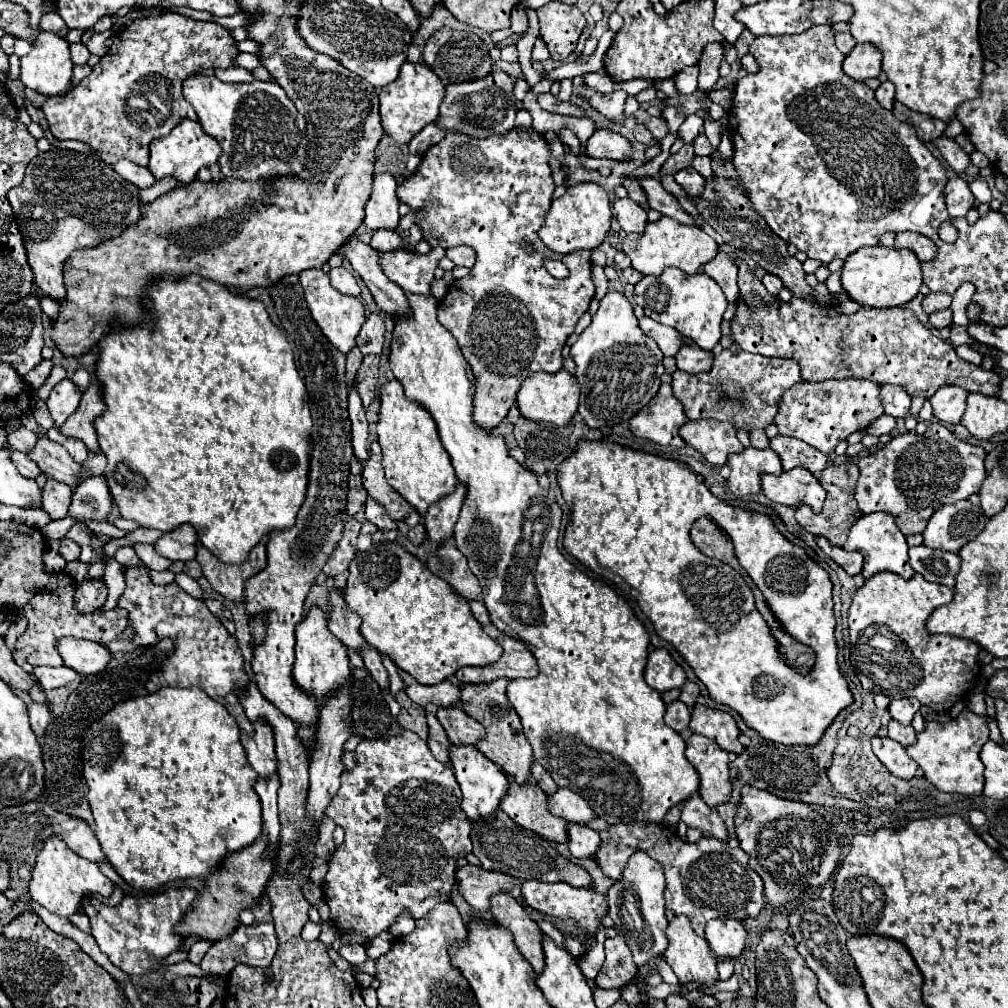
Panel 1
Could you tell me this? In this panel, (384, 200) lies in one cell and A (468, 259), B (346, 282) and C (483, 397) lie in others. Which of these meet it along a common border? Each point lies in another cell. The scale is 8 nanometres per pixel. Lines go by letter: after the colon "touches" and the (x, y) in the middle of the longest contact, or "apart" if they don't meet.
A: apart
B: apart
C: touches (397, 195)

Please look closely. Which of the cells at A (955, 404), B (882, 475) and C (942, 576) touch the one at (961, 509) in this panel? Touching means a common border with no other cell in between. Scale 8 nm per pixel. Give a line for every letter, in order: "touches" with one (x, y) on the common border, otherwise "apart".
A: apart
B: touches (940, 508)
C: touches (939, 548)

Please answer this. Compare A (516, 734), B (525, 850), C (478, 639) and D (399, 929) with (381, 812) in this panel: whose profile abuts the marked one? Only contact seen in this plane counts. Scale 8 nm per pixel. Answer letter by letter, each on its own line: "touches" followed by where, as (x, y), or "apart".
A: apart
B: touches (471, 837)
C: apart
D: touches (401, 914)

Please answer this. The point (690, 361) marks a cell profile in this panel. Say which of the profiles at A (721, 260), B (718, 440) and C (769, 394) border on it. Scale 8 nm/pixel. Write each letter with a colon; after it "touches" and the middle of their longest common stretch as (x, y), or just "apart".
A: apart
B: apart
C: touches (700, 372)

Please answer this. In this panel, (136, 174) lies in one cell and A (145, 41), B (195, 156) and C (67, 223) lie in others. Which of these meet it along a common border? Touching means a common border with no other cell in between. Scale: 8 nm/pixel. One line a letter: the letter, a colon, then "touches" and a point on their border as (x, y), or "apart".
A: touches (130, 161)
B: touches (151, 172)
C: touches (124, 178)

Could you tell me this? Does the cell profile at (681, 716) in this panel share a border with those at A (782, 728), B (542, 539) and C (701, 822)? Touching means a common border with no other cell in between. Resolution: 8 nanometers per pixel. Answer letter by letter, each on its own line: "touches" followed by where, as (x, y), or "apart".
A: apart
B: touches (666, 723)
C: apart

